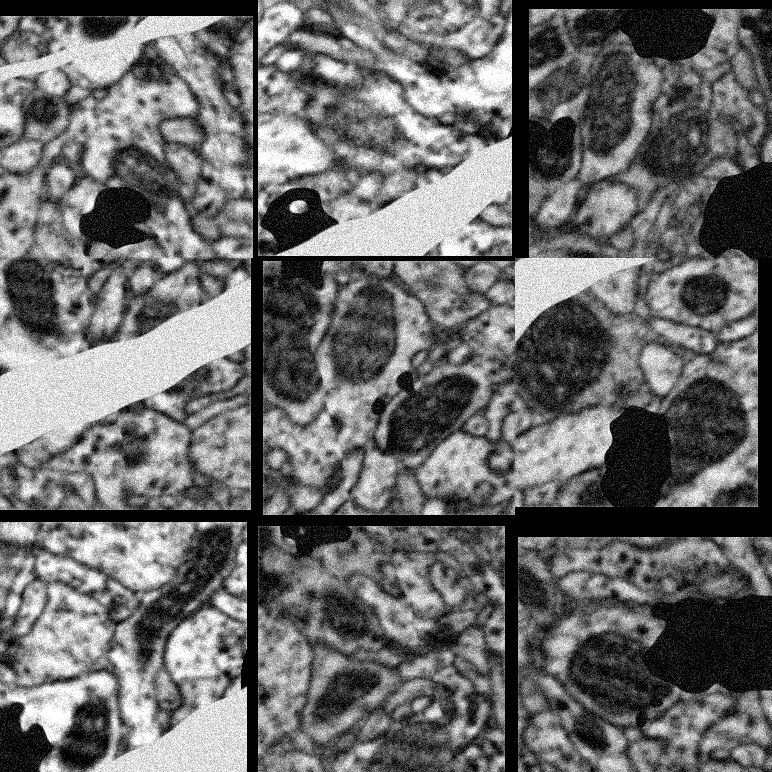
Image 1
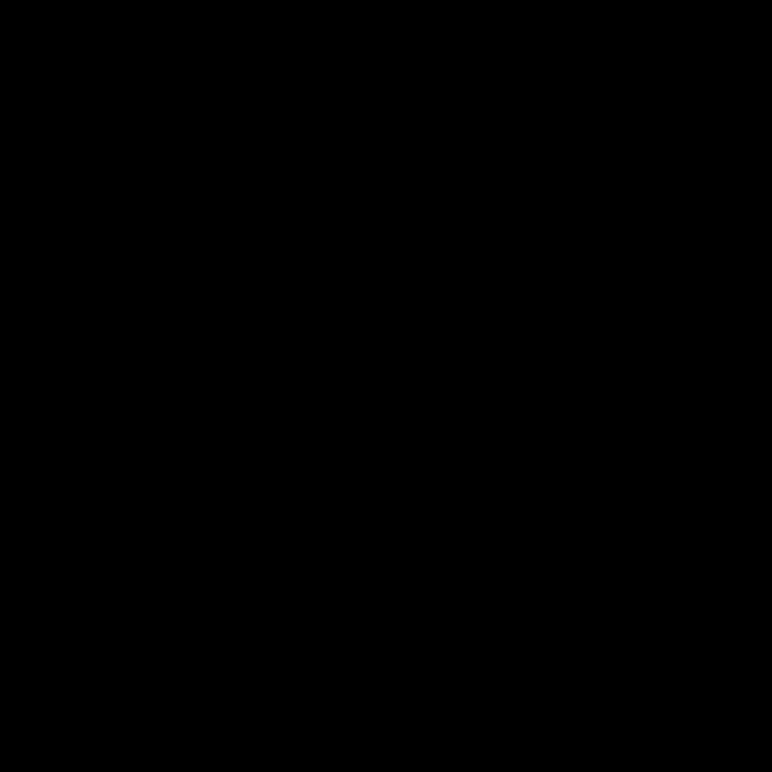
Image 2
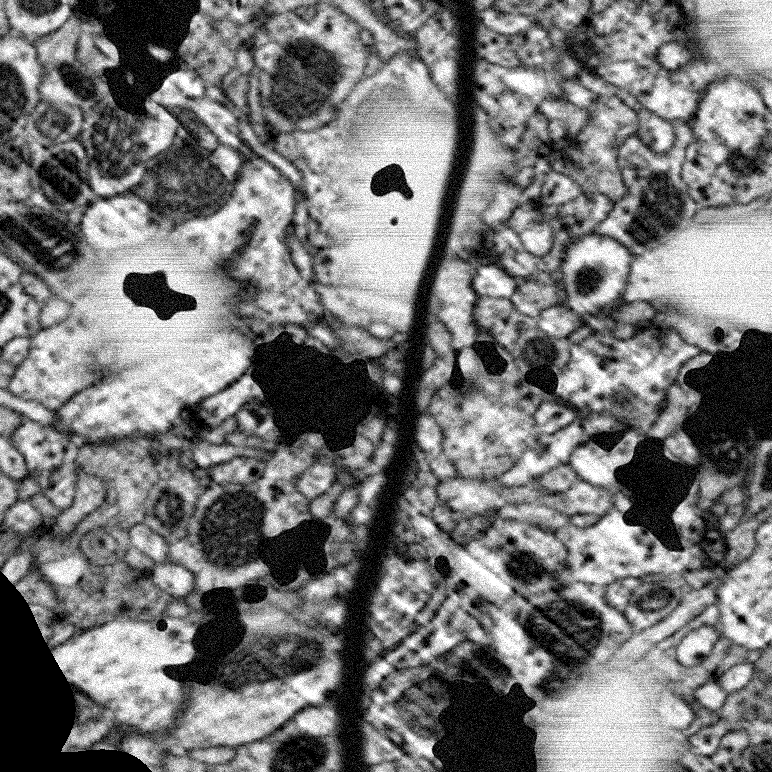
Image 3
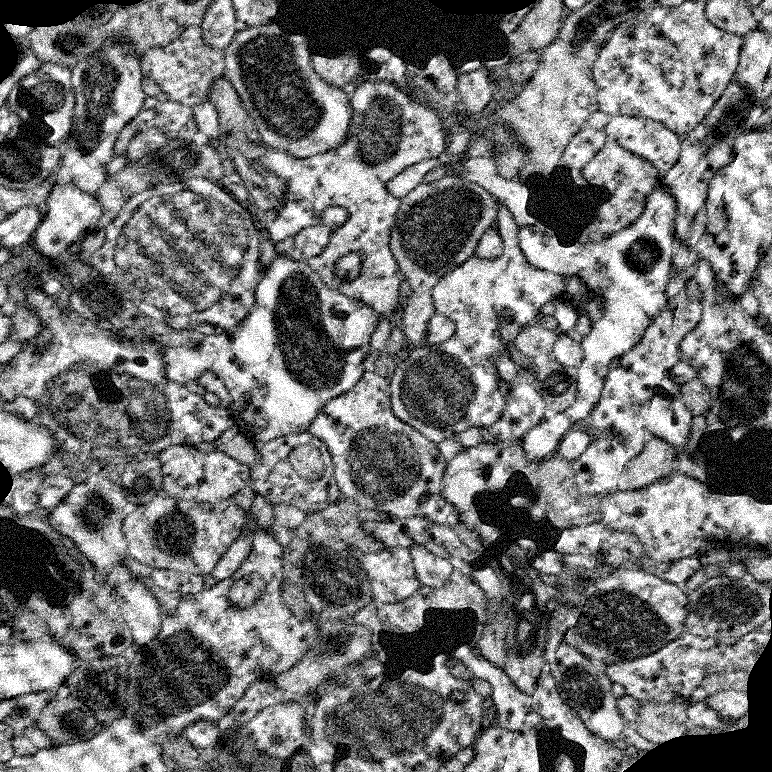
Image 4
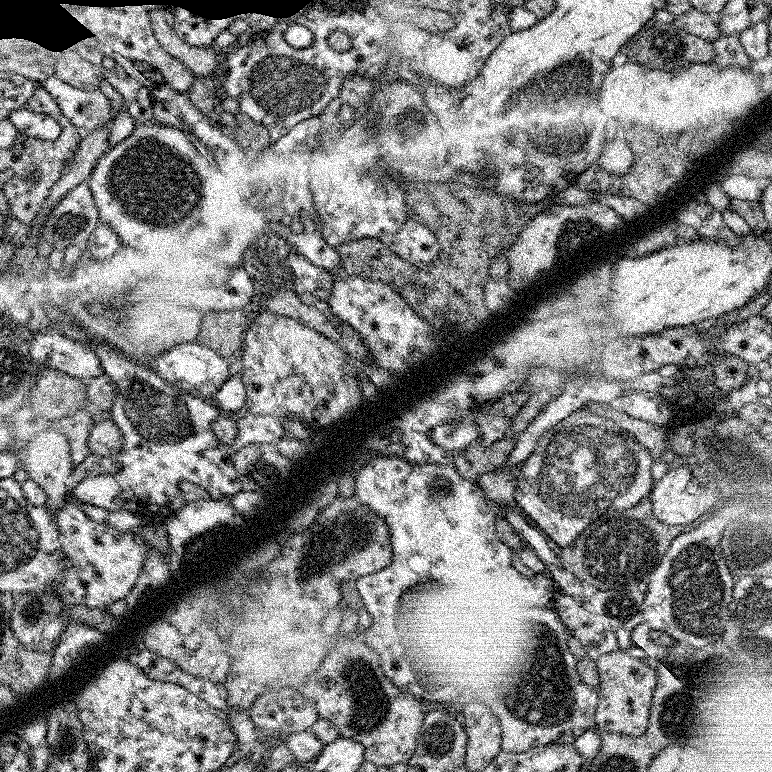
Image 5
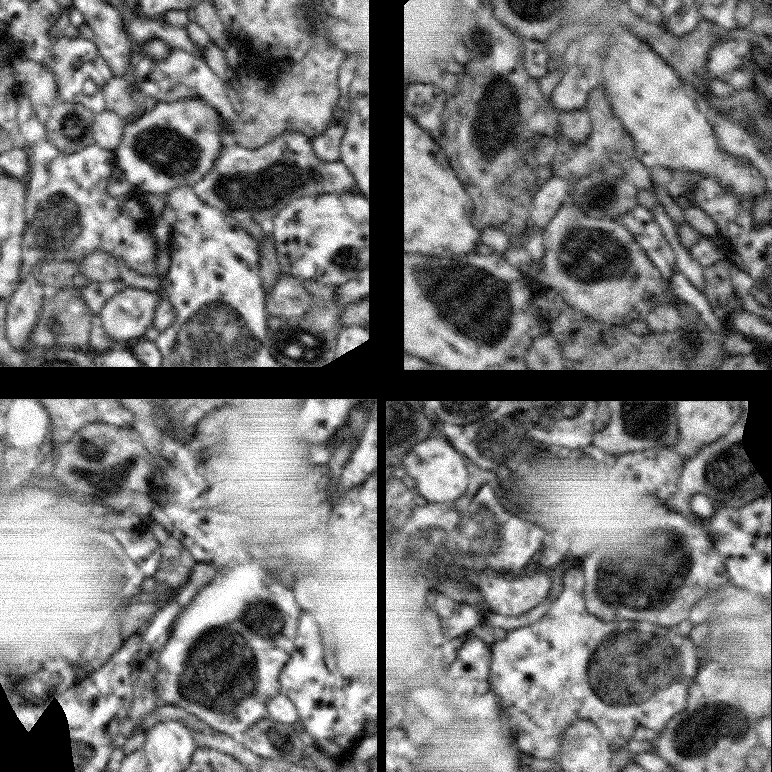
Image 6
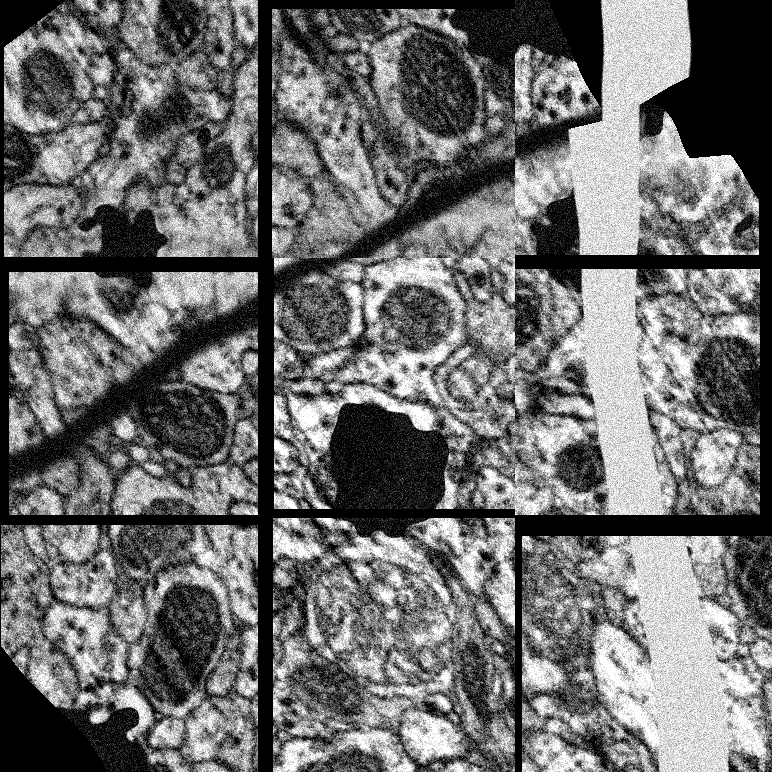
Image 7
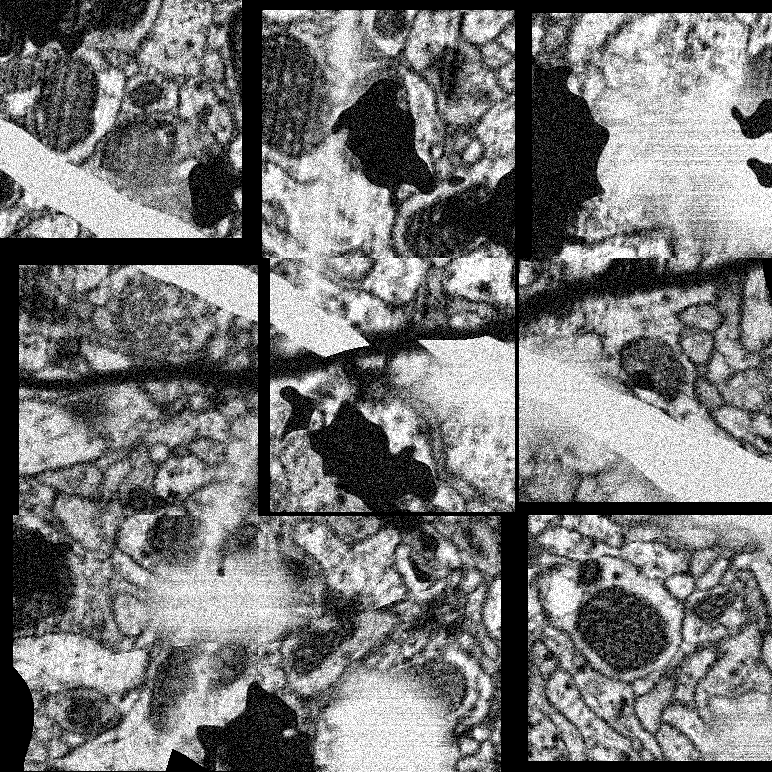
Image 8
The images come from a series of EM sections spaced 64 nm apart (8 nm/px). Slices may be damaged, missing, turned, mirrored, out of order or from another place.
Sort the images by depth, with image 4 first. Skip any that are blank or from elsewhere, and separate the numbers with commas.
4, 7, 1, 8, 5, 6, 3

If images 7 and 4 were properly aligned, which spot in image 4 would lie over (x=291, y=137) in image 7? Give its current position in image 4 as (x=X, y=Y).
(x=657, y=481)

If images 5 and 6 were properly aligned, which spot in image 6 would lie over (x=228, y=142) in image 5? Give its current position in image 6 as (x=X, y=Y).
(x=186, y=579)

